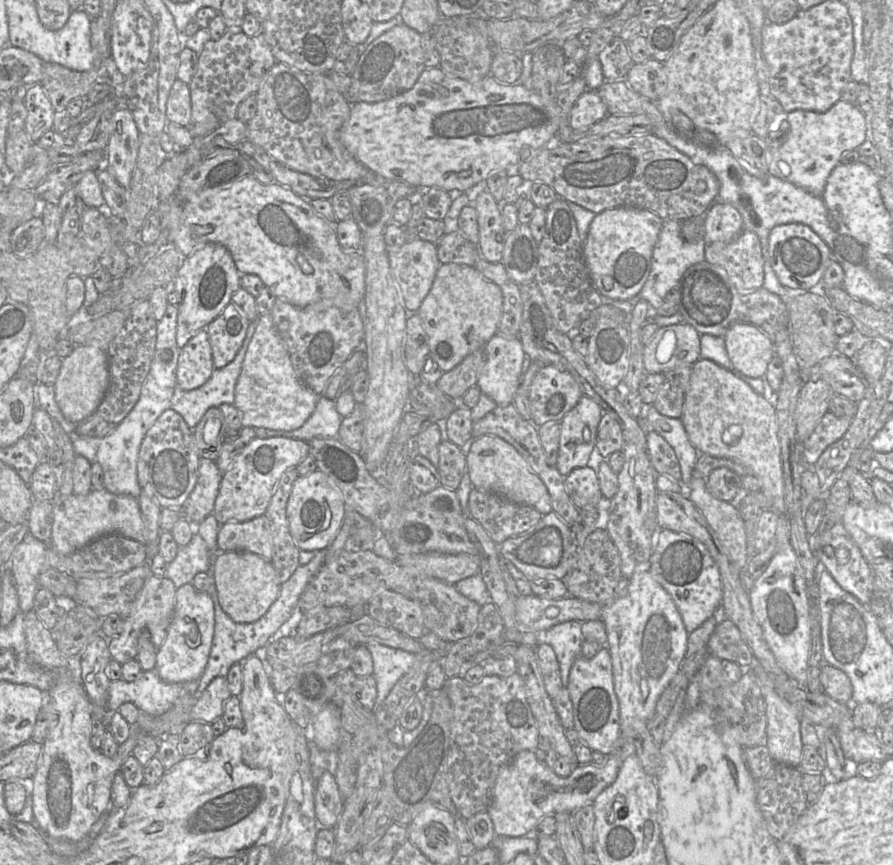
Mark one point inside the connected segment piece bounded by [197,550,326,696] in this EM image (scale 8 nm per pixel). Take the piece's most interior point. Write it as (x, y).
(233, 642)

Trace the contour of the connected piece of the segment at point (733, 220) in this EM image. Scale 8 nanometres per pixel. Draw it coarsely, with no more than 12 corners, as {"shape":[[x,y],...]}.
{"shape":[[731,204],[704,215],[706,244],[730,242],[744,230]]}

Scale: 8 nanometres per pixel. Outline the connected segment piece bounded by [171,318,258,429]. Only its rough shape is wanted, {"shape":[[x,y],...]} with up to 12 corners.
{"shape":[[258,318],[242,347],[201,387],[178,384],[171,409],[194,429],[208,409],[234,404],[235,387]]}

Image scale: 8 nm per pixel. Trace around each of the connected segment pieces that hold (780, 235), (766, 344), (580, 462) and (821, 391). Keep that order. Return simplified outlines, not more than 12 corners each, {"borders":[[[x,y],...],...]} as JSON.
{"borders":[[[801,223],[775,226],[768,262],[792,297],[815,291],[831,260]],[[735,323],[723,336],[734,367],[763,378],[774,356],[768,336]],[[583,395],[560,421],[556,468],[587,466],[604,410]],[[822,378],[803,384],[796,432],[804,444],[835,392]]]}

